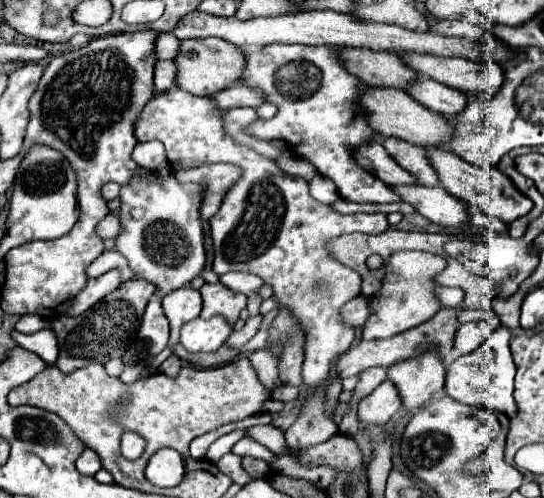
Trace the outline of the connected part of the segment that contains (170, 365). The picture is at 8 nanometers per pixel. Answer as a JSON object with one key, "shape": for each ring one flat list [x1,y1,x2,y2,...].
{"shape":[[173,354,159,366,159,371,171,378,176,378,181,367,182,361,176,354]]}

